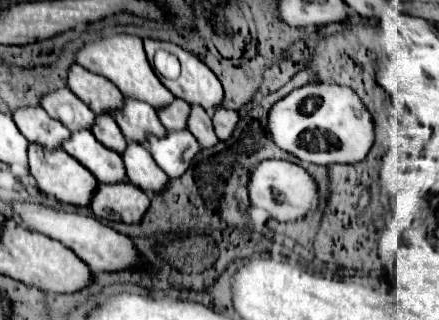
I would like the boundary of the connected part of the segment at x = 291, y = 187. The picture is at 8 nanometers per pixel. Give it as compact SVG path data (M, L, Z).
M263 160L261 166L257 166L253 180L249 182L249 200L251 206L267 210L271 218L289 222L303 218L309 210L313 210L317 204L317 186L313 178L297 164L291 164L287 160Z

